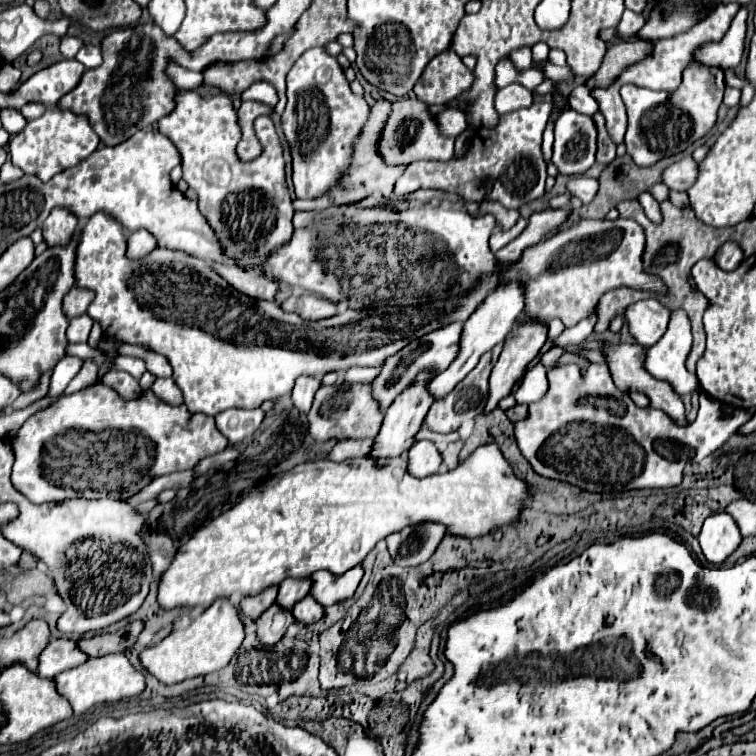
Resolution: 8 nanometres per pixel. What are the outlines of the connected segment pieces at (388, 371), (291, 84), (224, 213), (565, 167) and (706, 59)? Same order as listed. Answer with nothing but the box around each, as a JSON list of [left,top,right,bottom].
[[372,322,462,410],[282,48,368,198],[158,90,294,276],[554,108,596,176],[696,6,748,70]]

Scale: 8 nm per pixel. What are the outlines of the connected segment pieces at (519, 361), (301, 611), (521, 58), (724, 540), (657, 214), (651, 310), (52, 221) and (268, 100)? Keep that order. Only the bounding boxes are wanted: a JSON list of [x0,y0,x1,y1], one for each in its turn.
[[484,322,548,414],[292,596,324,624],[510,48,532,70],[698,512,742,564],[638,192,662,223],[626,298,670,346],[42,208,78,248],[241,82,278,107]]

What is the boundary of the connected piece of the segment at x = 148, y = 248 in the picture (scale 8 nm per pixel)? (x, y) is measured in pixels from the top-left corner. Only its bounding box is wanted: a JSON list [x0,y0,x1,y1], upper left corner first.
[126,230,156,260]

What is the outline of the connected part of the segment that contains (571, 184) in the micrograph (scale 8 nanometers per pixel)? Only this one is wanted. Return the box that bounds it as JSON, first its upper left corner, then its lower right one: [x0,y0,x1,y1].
[568,176,600,204]

